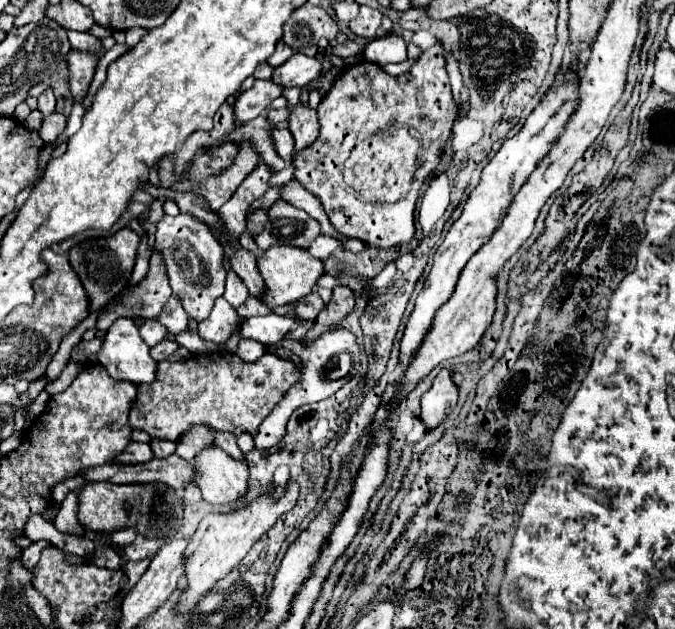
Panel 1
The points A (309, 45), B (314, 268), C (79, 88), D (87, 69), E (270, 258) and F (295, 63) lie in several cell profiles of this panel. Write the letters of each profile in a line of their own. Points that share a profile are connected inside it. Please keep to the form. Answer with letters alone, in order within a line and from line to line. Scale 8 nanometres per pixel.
A
B E
C D
F

